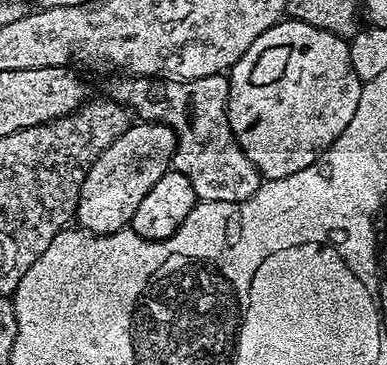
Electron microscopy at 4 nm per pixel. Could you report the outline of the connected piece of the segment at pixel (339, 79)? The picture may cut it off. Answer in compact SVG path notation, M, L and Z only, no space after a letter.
M289 18L264 30L264 34L248 46L242 59L229 69L228 79L230 97L226 113L234 141L266 180L288 178L288 174L296 174L319 160L324 150L344 134L344 126L352 122L363 86L356 70L352 70L350 46L343 37Z

